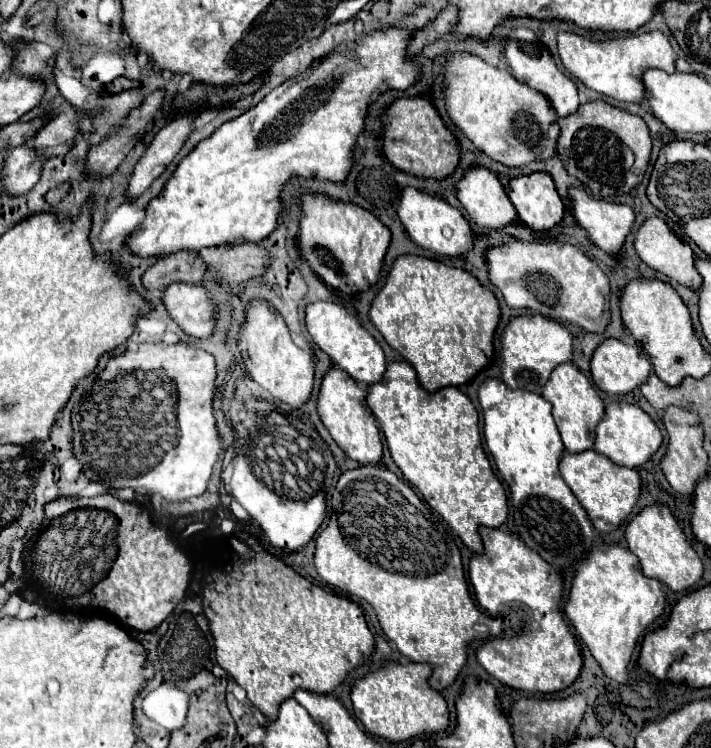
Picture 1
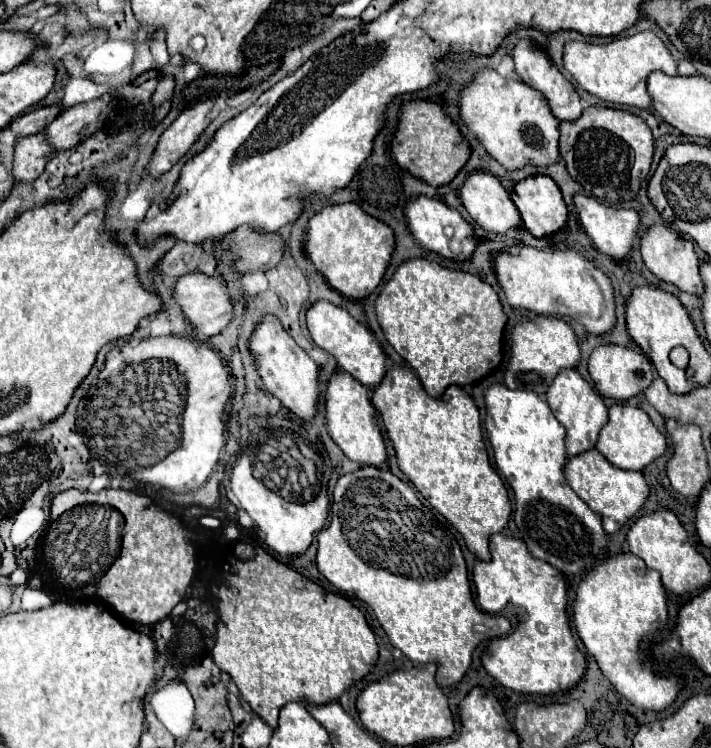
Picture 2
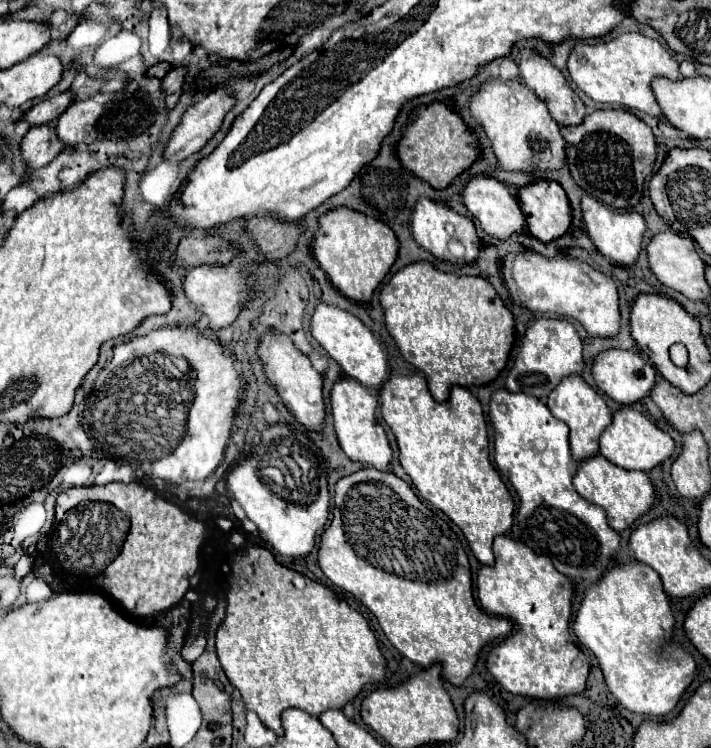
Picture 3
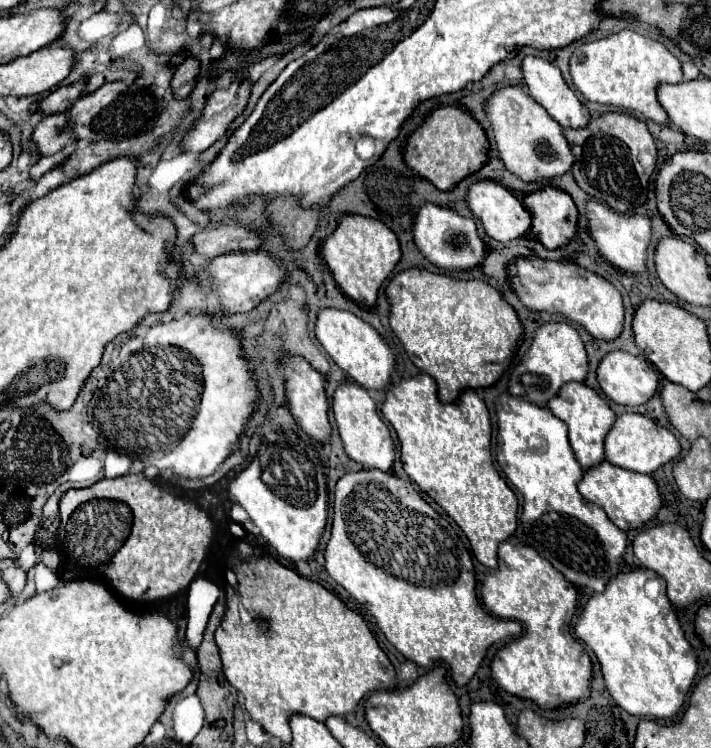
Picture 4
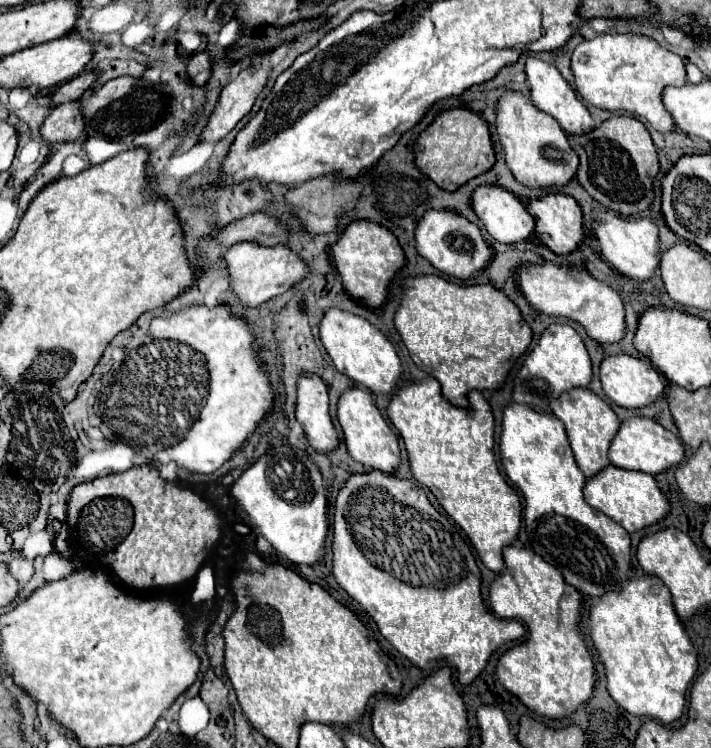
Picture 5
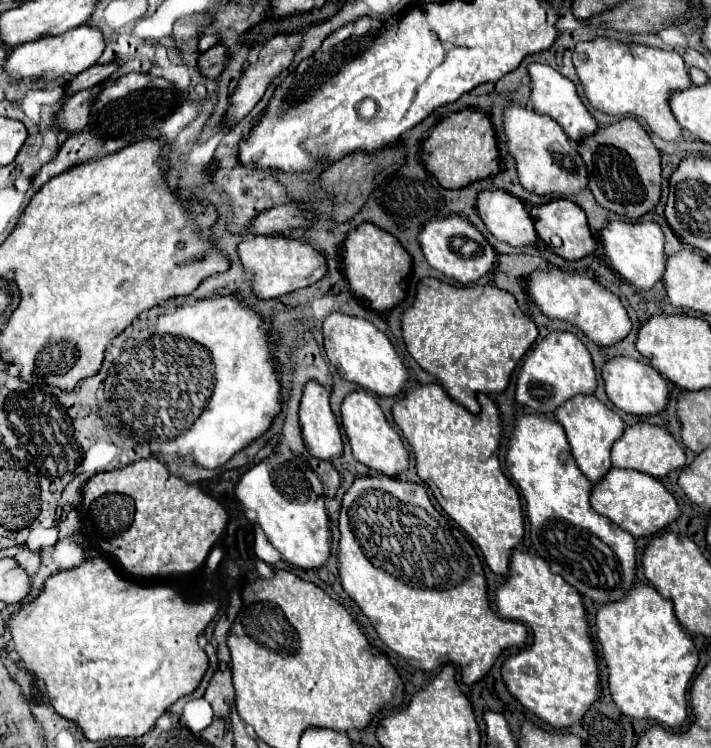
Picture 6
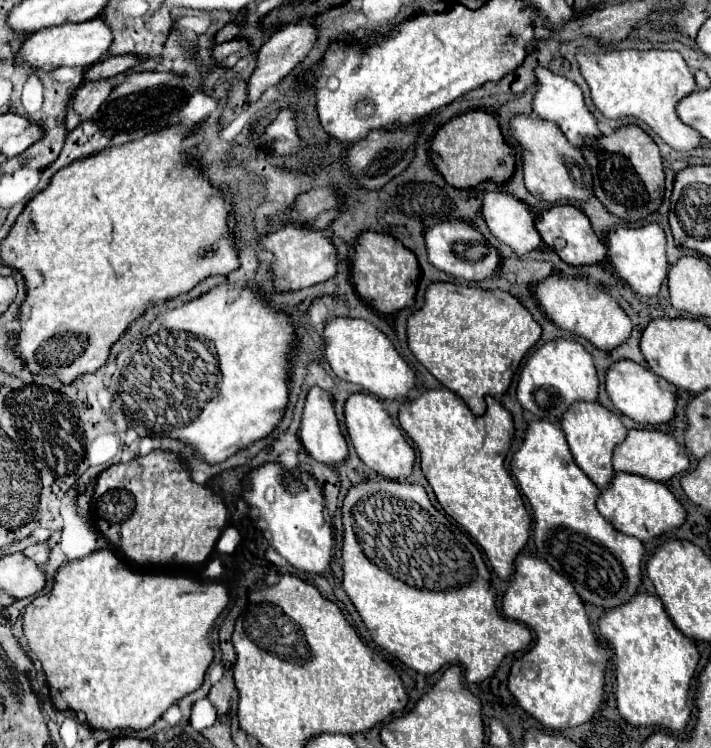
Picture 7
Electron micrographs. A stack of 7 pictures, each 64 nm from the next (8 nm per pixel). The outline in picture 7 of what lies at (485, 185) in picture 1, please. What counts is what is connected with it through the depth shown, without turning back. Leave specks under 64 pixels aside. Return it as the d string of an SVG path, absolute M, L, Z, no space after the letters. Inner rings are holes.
M486 192L482 216L494 238L508 244L516 254L536 250L542 242L534 228L534 216L522 200L506 192Z

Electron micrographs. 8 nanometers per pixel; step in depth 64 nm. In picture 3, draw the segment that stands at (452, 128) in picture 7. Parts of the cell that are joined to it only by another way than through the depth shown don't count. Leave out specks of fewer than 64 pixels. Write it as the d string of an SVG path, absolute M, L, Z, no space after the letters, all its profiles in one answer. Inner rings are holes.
M434 102L430 106L418 106L398 142L398 158L402 166L428 182L432 188L446 188L460 172L464 172L476 156L480 146L476 136L464 126L462 118L448 110L444 104Z

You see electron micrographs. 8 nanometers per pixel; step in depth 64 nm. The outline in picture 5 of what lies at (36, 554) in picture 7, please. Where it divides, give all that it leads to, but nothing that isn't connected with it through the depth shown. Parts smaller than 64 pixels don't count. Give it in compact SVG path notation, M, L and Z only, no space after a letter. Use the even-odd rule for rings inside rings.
M14 558L8 566L10 566L10 574L12 574L16 580L20 580L20 582L18 582L20 586L24 586L24 584L32 578L32 574L34 574L32 562L28 562L28 560L24 560L24 558Z

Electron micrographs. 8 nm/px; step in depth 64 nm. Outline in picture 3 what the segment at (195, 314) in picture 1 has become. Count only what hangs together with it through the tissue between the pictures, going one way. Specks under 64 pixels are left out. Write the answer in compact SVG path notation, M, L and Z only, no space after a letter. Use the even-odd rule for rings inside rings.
M208 264L188 270L182 290L184 290L186 298L190 302L194 302L194 308L204 316L204 322L208 322L206 324L208 332L218 332L236 320L240 306L248 298L246 282L244 282L244 274L248 274L248 272L250 272L250 268L240 270L236 266L208 266Z

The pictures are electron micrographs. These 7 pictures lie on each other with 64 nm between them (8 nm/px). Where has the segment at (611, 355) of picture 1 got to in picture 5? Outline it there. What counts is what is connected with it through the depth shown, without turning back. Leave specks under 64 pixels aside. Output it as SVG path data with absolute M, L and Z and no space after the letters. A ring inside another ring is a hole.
M616 354L616 356L606 356L600 364L600 382L604 394L618 406L622 408L632 408L638 410L642 406L652 404L658 396L664 394L666 380L664 376L648 362L642 358L634 358L628 354Z

